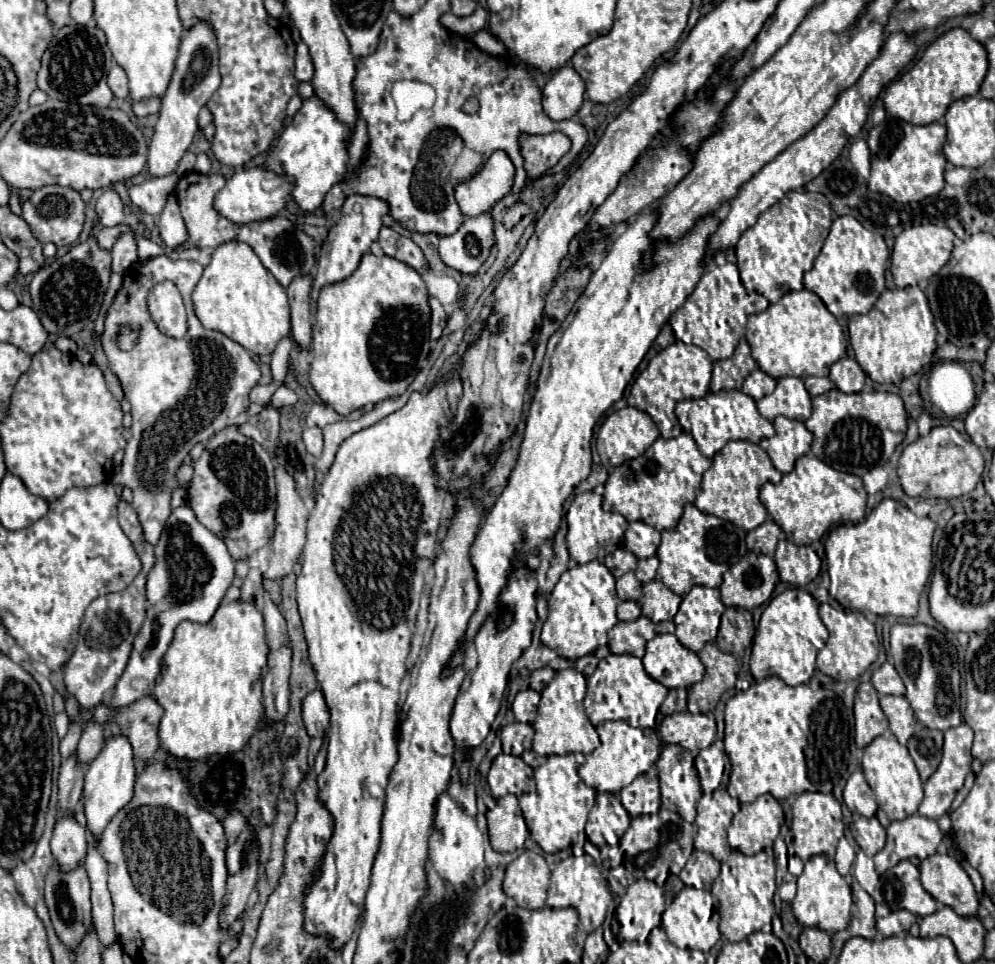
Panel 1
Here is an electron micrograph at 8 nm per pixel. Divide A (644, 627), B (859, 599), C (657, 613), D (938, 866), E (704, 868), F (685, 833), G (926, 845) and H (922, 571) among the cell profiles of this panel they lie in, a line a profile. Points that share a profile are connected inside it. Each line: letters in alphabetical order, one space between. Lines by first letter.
A
B H
C
D
E
F
G

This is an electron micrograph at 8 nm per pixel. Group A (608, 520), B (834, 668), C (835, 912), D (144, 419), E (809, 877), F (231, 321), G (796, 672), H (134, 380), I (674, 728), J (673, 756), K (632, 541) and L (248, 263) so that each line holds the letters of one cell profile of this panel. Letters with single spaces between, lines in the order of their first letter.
A
B
C E
D H
F L
G
I
J
K

